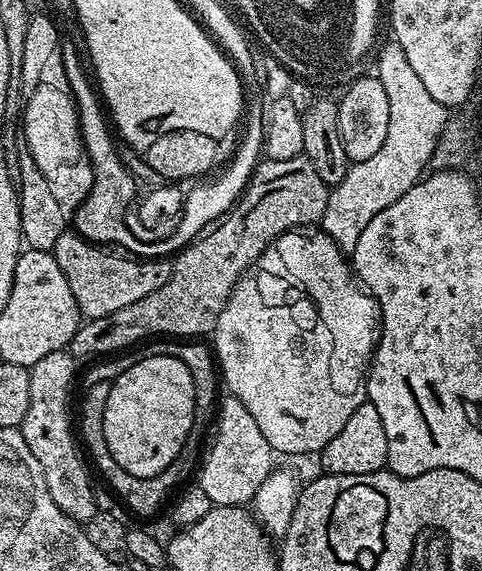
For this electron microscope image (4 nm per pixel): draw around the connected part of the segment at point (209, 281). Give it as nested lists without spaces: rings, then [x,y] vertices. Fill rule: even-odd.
[[[304,155],[286,160],[262,159],[253,169],[245,191],[241,193],[241,199],[212,227],[200,233],[172,257],[173,273],[171,278],[167,278],[167,282],[163,282],[163,286],[159,286],[159,290],[151,290],[147,298],[131,302],[131,306],[123,306],[123,310],[115,310],[109,316],[98,320],[85,320],[71,338],[68,352],[78,362],[89,359],[92,361],[96,352],[121,354],[129,350],[132,344],[140,345],[150,338],[201,338],[204,337],[201,336],[204,332],[205,335],[212,333],[219,314],[229,301],[229,295],[233,293],[238,280],[253,267],[253,263],[261,257],[263,250],[267,250],[272,240],[302,226],[316,225],[324,214],[330,191],[330,185],[325,184],[319,174],[315,174],[315,166],[305,159]]]

